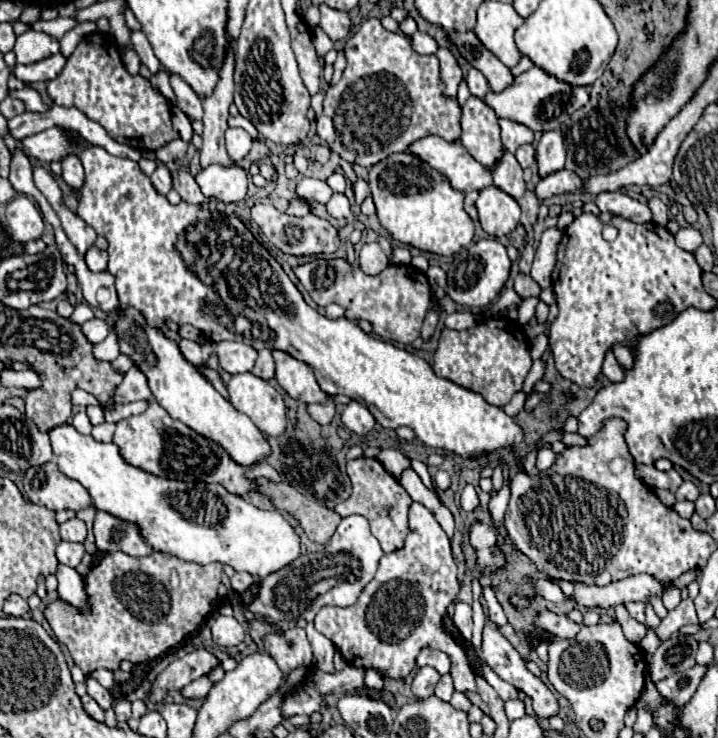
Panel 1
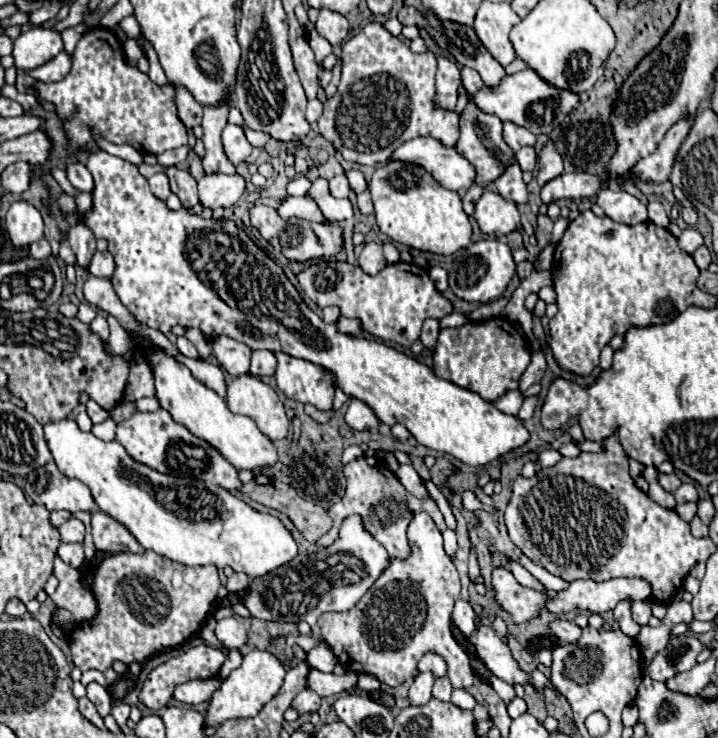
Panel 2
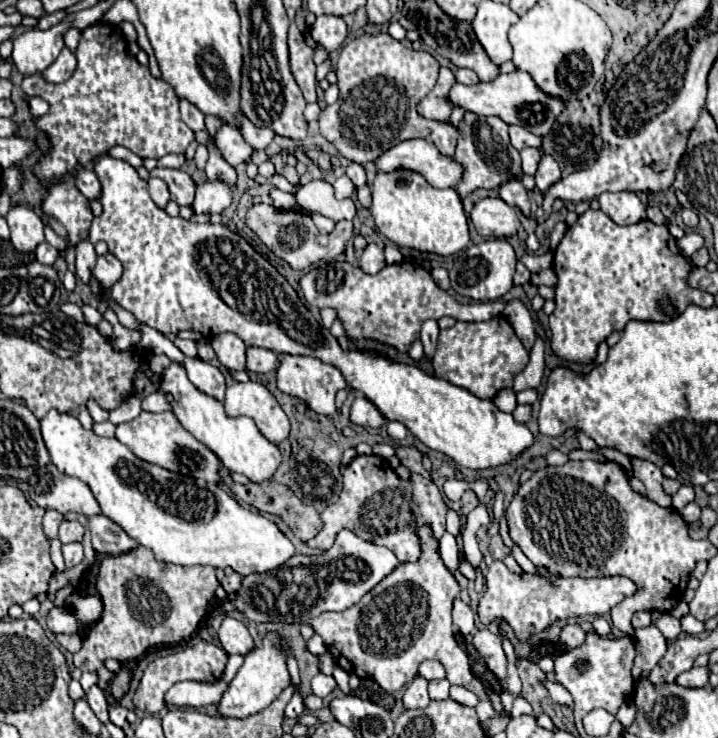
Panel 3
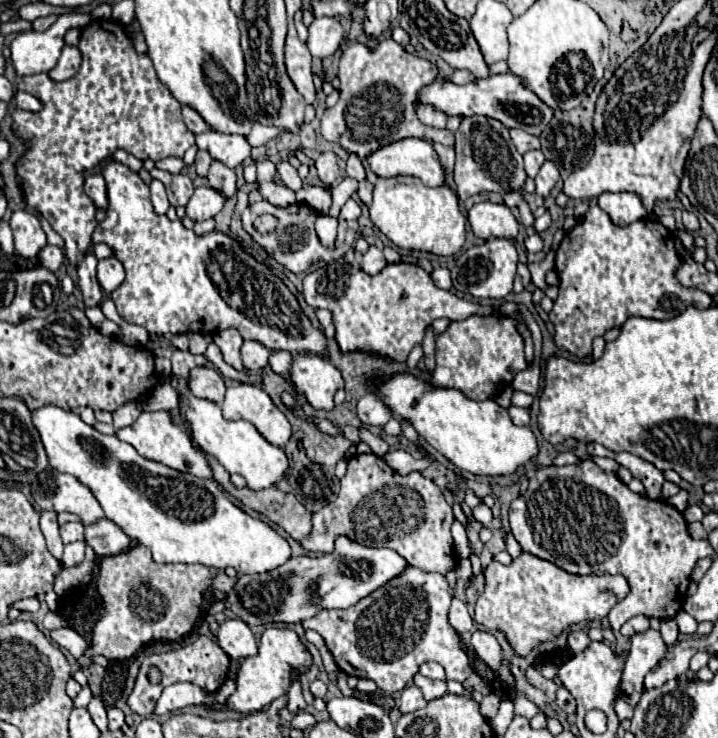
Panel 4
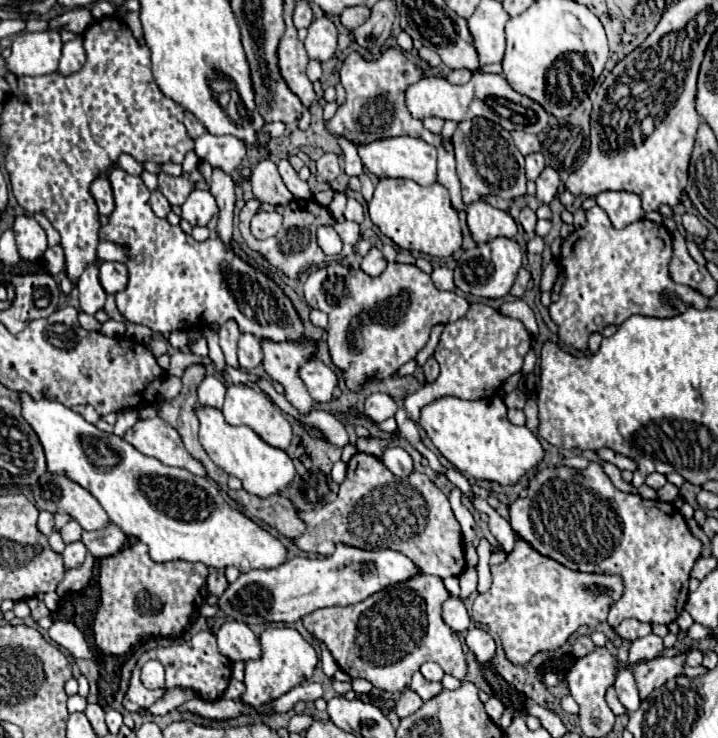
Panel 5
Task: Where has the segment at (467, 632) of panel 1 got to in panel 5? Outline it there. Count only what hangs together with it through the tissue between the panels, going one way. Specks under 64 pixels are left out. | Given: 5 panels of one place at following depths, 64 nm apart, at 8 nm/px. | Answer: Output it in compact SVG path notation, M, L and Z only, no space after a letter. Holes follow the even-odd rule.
M452 596L452 598L448 598L444 602L442 618L454 632L466 632L470 628L470 624L472 624L464 602L460 598L456 598L456 596Z

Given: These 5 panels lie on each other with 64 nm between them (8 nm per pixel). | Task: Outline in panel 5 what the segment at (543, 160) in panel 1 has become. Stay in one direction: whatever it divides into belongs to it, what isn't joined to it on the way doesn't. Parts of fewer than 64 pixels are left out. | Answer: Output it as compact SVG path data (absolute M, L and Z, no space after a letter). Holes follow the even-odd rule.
M546 166L544 172L538 176L536 180L536 198L542 200L544 204L552 202L552 198L556 196L558 192L558 186L560 186L560 178L558 178L558 172L552 168L552 166Z

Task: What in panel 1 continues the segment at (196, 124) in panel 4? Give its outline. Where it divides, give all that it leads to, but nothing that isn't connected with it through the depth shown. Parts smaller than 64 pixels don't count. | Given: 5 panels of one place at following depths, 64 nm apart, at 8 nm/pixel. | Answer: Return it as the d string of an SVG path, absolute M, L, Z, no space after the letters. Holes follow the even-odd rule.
M168 72L170 76L170 86L176 94L176 106L192 120L192 118L202 118L202 100L200 96L196 96L196 92L192 92L192 88L186 84L186 80L182 76L176 76L174 72Z

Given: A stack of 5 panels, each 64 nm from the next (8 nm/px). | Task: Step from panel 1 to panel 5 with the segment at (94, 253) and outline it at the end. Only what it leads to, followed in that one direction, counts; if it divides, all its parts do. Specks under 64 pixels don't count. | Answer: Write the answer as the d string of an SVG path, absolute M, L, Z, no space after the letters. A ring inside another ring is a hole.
M100 262L100 284L106 294L116 294L126 288L128 270L122 262Z

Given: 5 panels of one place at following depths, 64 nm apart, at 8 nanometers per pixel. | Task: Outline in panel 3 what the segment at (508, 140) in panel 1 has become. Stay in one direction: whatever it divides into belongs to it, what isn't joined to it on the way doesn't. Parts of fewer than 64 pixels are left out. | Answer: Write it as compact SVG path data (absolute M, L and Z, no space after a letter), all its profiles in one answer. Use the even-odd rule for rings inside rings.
M508 126L508 134L510 134L510 142L516 150L522 150L526 146L534 146L534 148L540 146L540 138L532 136L532 132L528 132L520 126Z

